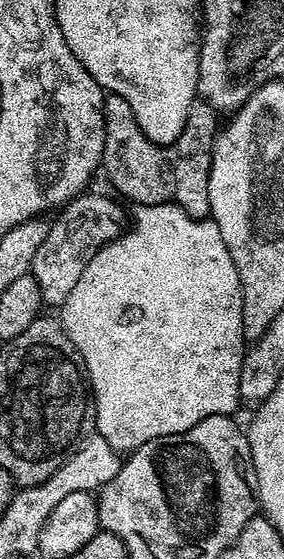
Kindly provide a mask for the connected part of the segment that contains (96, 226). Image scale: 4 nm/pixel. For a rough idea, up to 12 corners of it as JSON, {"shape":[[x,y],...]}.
{"shape":[[81,193],[51,220],[30,273],[63,307],[94,253],[125,230],[124,211]]}

